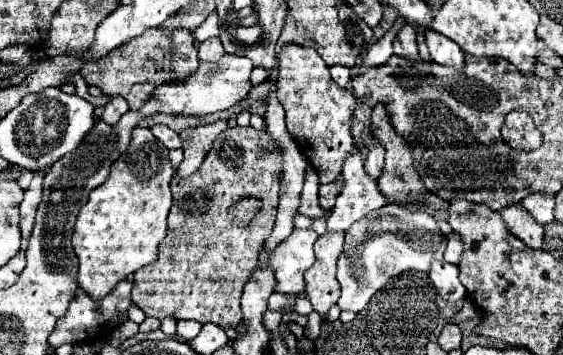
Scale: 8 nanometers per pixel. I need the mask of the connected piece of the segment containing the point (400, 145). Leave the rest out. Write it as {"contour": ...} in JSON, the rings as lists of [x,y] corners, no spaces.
{"contour":[[[383,103],[375,105],[373,107],[373,113],[371,113],[371,131],[381,139],[383,147],[385,147],[385,165],[383,165],[383,175],[377,179],[377,185],[379,185],[379,191],[391,201],[391,203],[405,203],[405,201],[411,201],[415,197],[425,197],[423,193],[423,183],[419,179],[419,173],[413,165],[413,155],[411,155],[411,147],[409,143],[397,135],[397,131],[391,127],[391,121],[389,121],[389,115],[387,115],[387,109],[383,107]]]}

